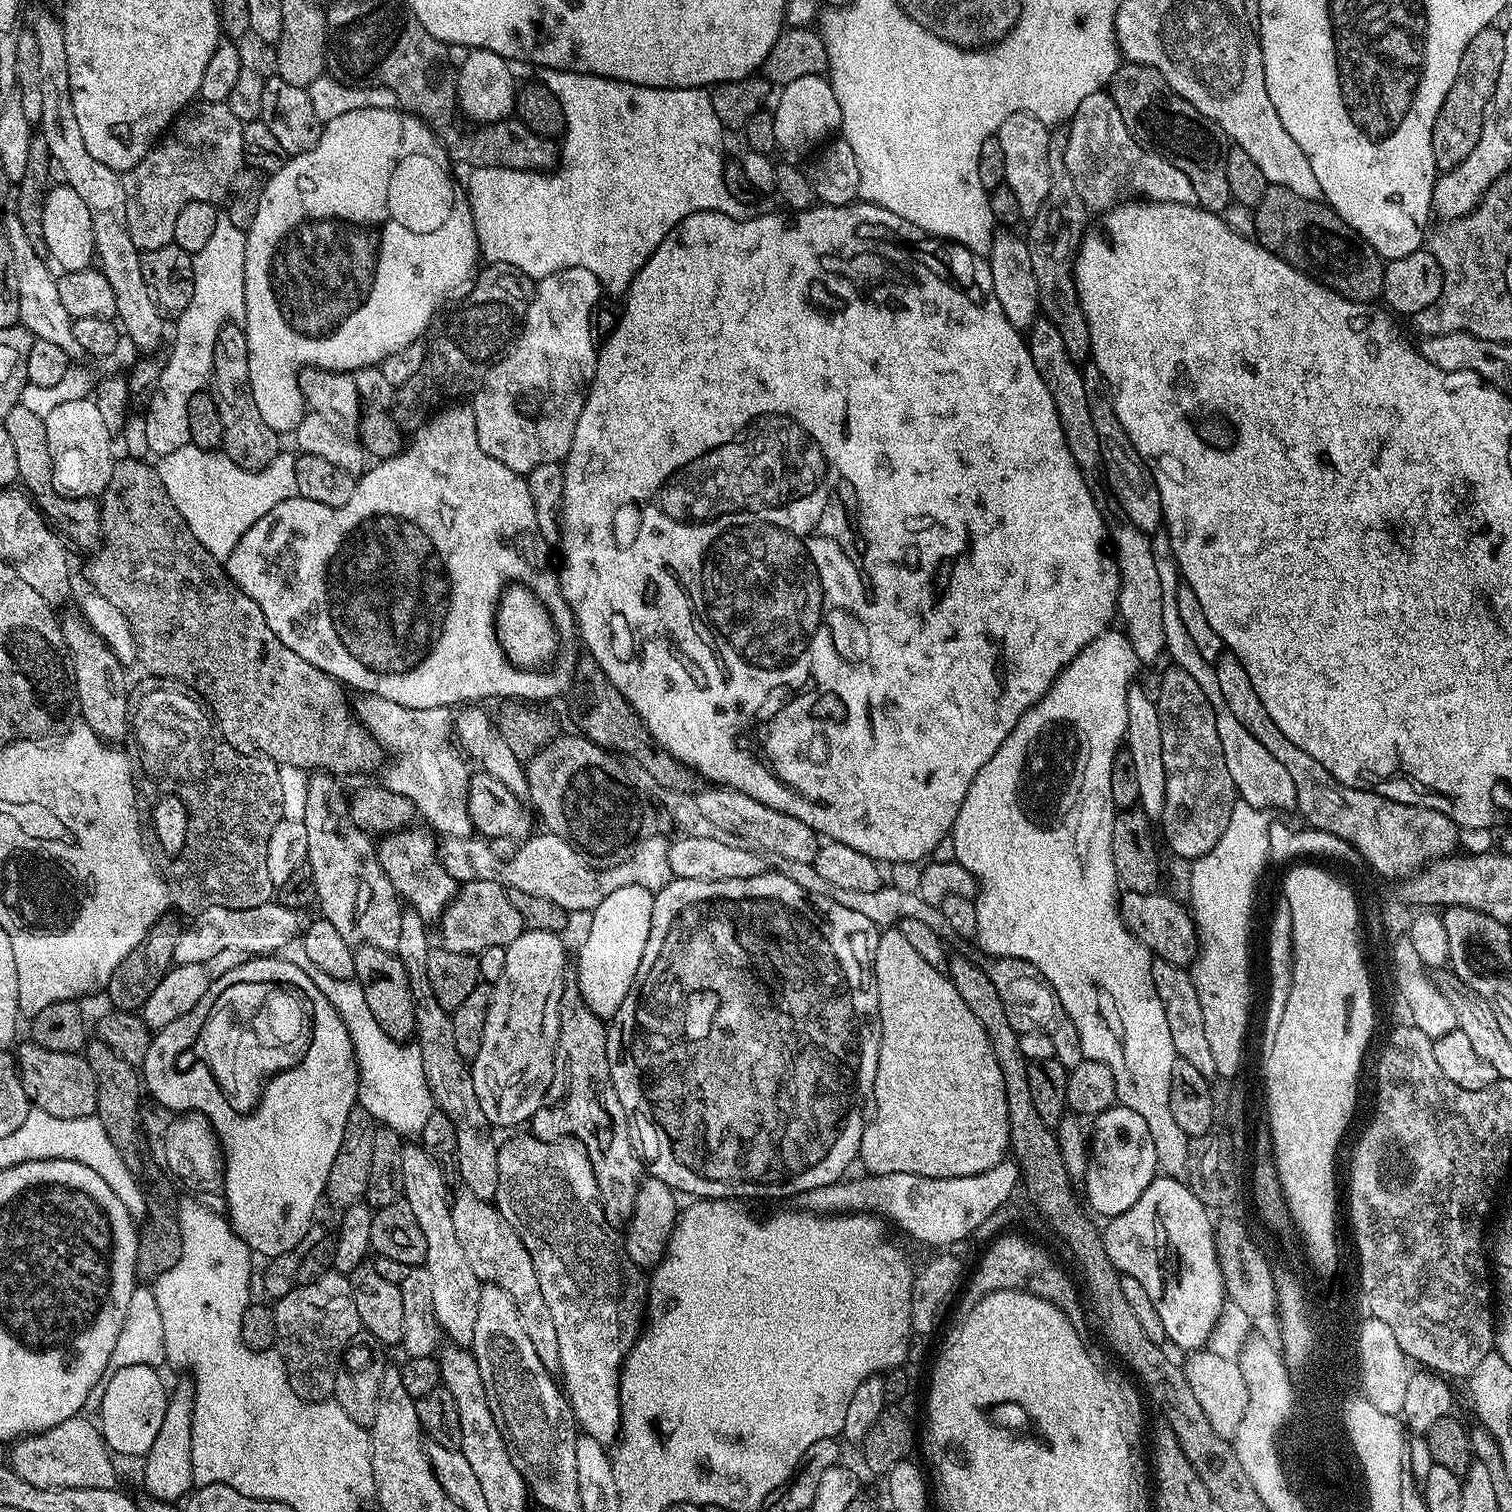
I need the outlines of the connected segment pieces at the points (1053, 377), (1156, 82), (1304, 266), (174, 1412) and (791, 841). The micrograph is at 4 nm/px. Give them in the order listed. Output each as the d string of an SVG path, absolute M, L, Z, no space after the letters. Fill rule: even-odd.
M1037 318L1027 333L1026 339L1030 358L1034 358L1034 366L1038 366L1054 398L1054 406L1058 410L1058 418L1062 422L1062 430L1070 446L1070 454L1074 454L1074 460L1084 472L1084 479L1089 482L1095 481L1100 464L1102 468L1102 453L1098 442L1098 430L1094 430L1094 418L1090 418L1090 402L1086 402L1084 373L1073 364L1070 354L1066 354L1062 334L1058 334L1058 326L1054 326L1054 322L1050 322L1047 318Z
M1121 63L1112 75L1110 95L1132 137L1148 151L1178 166L1178 170L1190 178L1199 207L1222 214L1226 206L1233 203L1230 181L1226 178L1226 158L1230 147L1228 137L1215 122L1194 110L1186 98L1178 95L1170 82L1158 74L1158 70L1145 64Z
M1269 184L1254 211L1255 239L1263 248L1354 302L1371 305L1381 299L1385 261L1327 203L1302 198L1302 194L1294 194L1286 186Z
M191 1379L184 1381L175 1389L171 1389L166 1406L166 1418L162 1418L162 1430L158 1430L158 1438L154 1438L154 1446L150 1446L147 1456L143 1457L144 1492L159 1500L179 1501L193 1491L192 1482L192 1414L196 1390Z
M705 786L695 793L695 798L698 814L702 814L710 822L715 822L720 829L734 834L745 845L769 857L812 864L818 854L821 837L813 828L806 826L802 818L794 818L794 814L782 814L782 810L774 810L750 798L750 794L742 794L737 788Z

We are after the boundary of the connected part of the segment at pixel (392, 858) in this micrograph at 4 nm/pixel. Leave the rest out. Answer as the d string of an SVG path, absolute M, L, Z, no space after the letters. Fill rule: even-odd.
M409 826L399 832L387 833L381 839L384 841L379 841L376 857L380 860L382 870L386 870L386 878L390 878L401 901L410 906L411 911L417 912L424 921L436 922L455 898L458 882L444 869L444 863L440 861L437 837L427 827L416 827Z

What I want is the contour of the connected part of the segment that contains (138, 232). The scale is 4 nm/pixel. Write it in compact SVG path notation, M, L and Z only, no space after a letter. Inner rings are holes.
M193 103L184 109L172 121L167 132L160 137L158 143L148 151L129 172L123 173L122 179L126 190L126 222L130 230L130 238L134 238L134 246L141 253L150 250L162 250L162 246L172 243L174 238L174 218L178 218L178 210L186 206L186 202L210 202L216 204L223 201L228 194L230 182L234 174L245 167L242 150L242 134L244 124L234 118L227 103L206 104Z

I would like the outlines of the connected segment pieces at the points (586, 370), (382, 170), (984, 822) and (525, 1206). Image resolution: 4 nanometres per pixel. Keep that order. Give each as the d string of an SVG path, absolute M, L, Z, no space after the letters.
M563 268L549 276L539 277L522 328L525 333L544 332L544 340L527 340L524 334L517 335L508 351L493 364L480 387L475 389L471 397L473 400L470 400L478 430L478 446L482 446L490 458L498 458L502 466L527 474L534 470L534 466L560 464L568 457L578 418L588 400L588 389L596 377L598 346L590 338L590 310L601 299L600 283L590 270Z
M399 107L395 108L367 108L366 110L350 110L350 114L338 114L338 118L327 121L323 125L318 142L310 150L306 150L302 154L285 159L282 170L271 173L267 177L264 185L264 193L262 194L262 202L258 202L258 214L254 214L254 222L246 229L246 318L242 321L242 327L246 334L246 346L248 347L248 365L250 366L250 390L254 394L254 402L258 406L258 414L262 414L262 422L266 422L266 426L273 428L277 434L295 433L299 423L302 422L306 405L302 398L302 390L300 389L300 370L302 368L328 368L332 372L356 372L360 368L370 368L379 366L382 361L390 354L394 354L398 350L402 350L402 346L410 346L410 342L421 339L427 333L434 317L437 315L436 296L444 296L448 292L448 288L465 287L466 282L471 281L474 276L474 267L472 268L472 256L474 258L480 256L480 243L474 235L472 227L474 226L474 218L472 211L468 205L467 195L460 194L456 196L456 184L452 180L448 180L448 172L444 168L440 168L440 164L447 165L449 163L448 154L444 151L444 145L438 137L428 129L424 121L419 120L417 116L413 116L410 112L405 112Z
M1109 630L1098 638L1094 638L1094 642L1090 642L1081 650L1069 664L1060 671L1060 677L1056 679L1050 686L1050 690L1040 701L1034 705L1029 712L1024 712L1022 718L1018 722L1018 726L1014 726L1014 730L1010 730L1010 734L1006 738L1006 742L1002 742L1002 746L998 746L998 750L994 754L994 758L990 758L990 762L986 762L986 766L982 766L982 770L978 770L978 774L974 778L974 782L970 782L970 790L966 790L966 798L962 802L962 810L958 810L958 818L954 822L951 830L951 838L954 842L954 854L956 855L956 863L962 865L966 870L970 870L970 874L978 881L978 895L975 897L976 909L978 910L978 930L976 931L975 943L980 944L980 948L989 957L995 958L1005 956L1006 958L1018 958L1025 960L1028 964L1033 964L1036 968L1046 973L1047 979L1050 981L1052 988L1063 999L1065 1005L1069 1009L1075 1010L1080 1008L1080 1012L1084 1015L1084 1024L1082 1023L1082 1039L1084 1042L1084 1059L1097 1060L1106 1066L1110 1066L1110 1070L1114 1074L1114 1082L1116 1083L1116 1099L1123 1107L1134 1110L1134 1114L1142 1114L1142 1118L1146 1122L1146 1130L1150 1130L1150 1138L1154 1142L1154 1154L1156 1155L1156 1163L1159 1171L1166 1176L1175 1176L1177 1178L1187 1177L1188 1174L1188 1141L1190 1137L1182 1130L1178 1130L1178 1122L1174 1122L1174 1114L1170 1114L1170 1070L1174 1070L1174 1062L1178 1059L1174 1050L1174 1042L1170 1038L1170 1025L1166 1022L1166 1010L1162 1006L1162 998L1158 998L1158 990L1154 990L1152 985L1152 962L1153 953L1141 944L1140 940L1132 933L1128 927L1122 922L1120 917L1120 902L1118 899L1118 881L1116 879L1116 871L1114 870L1114 854L1112 853L1112 835L1114 834L1114 822L1118 805L1112 801L1112 767L1116 764L1116 751L1121 751L1122 745L1125 743L1124 735L1126 734L1126 694L1129 688L1133 687L1136 676L1136 668L1141 667L1139 658L1134 654L1134 650L1130 646L1127 635L1123 631Z
M525 1134L525 1136L516 1136L513 1140L503 1141L500 1144L498 1190L494 1203L496 1209L502 1214L502 1218L506 1222L510 1222L510 1226L514 1226L518 1238L522 1238L522 1246L526 1246L526 1250L534 1262L534 1270L538 1274L538 1286L542 1286L542 1298L546 1298L546 1307L550 1309L550 1318L554 1318L554 1330L558 1330L558 1354L560 1355L558 1372L559 1375L564 1375L562 1388L568 1397L568 1403L572 1406L572 1414L576 1418L576 1423L582 1429L583 1435L593 1436L601 1442L612 1442L620 1434L620 1370L624 1366L624 1359L628 1357L628 1351L632 1349L634 1342L640 1337L646 1323L648 1285L645 1273L630 1258L630 1254L626 1254L621 1233L606 1218L604 1206L600 1203L598 1182L594 1178L594 1170L590 1166L590 1158L584 1145L575 1138L548 1139Z

